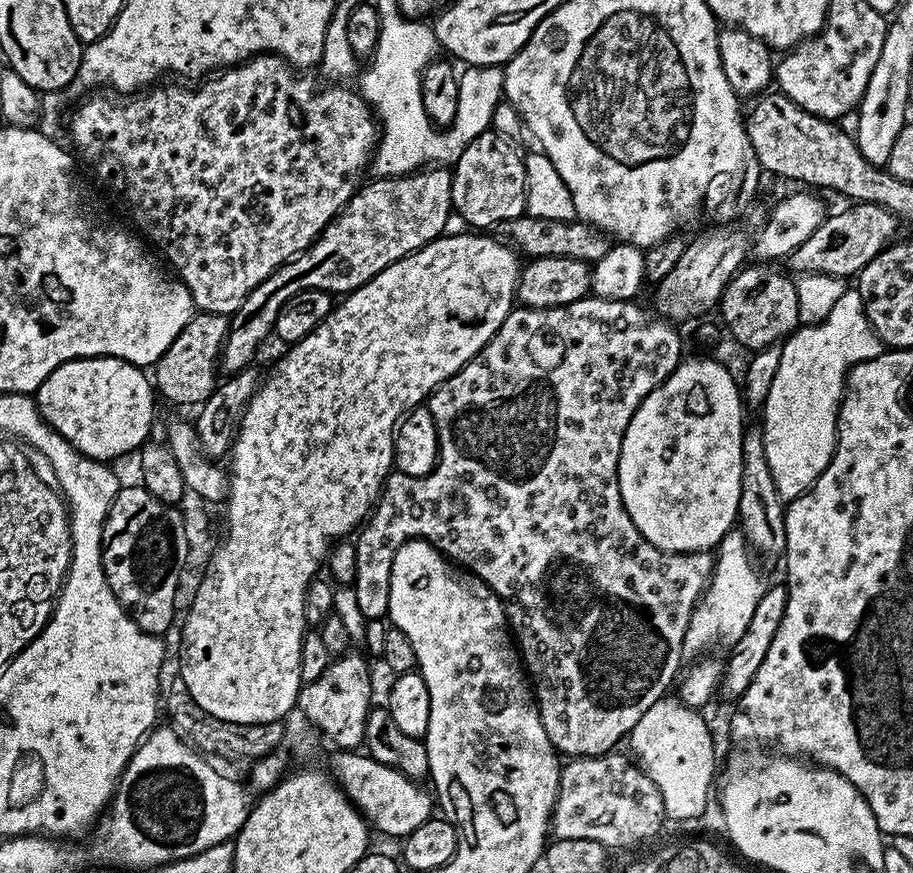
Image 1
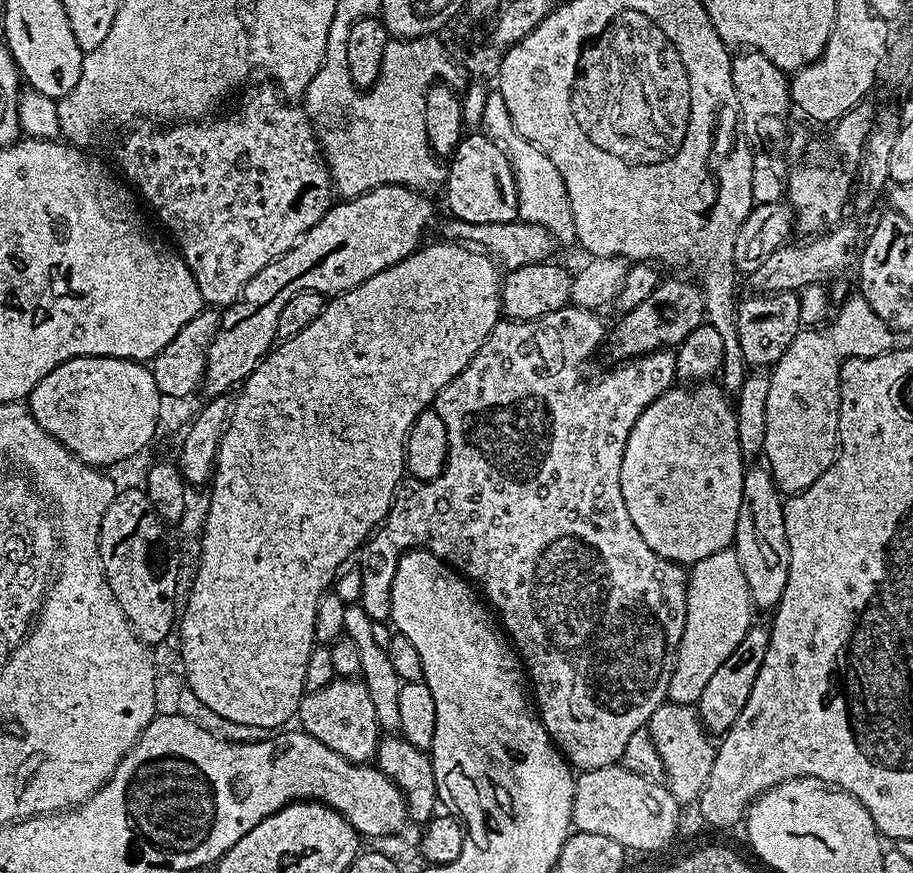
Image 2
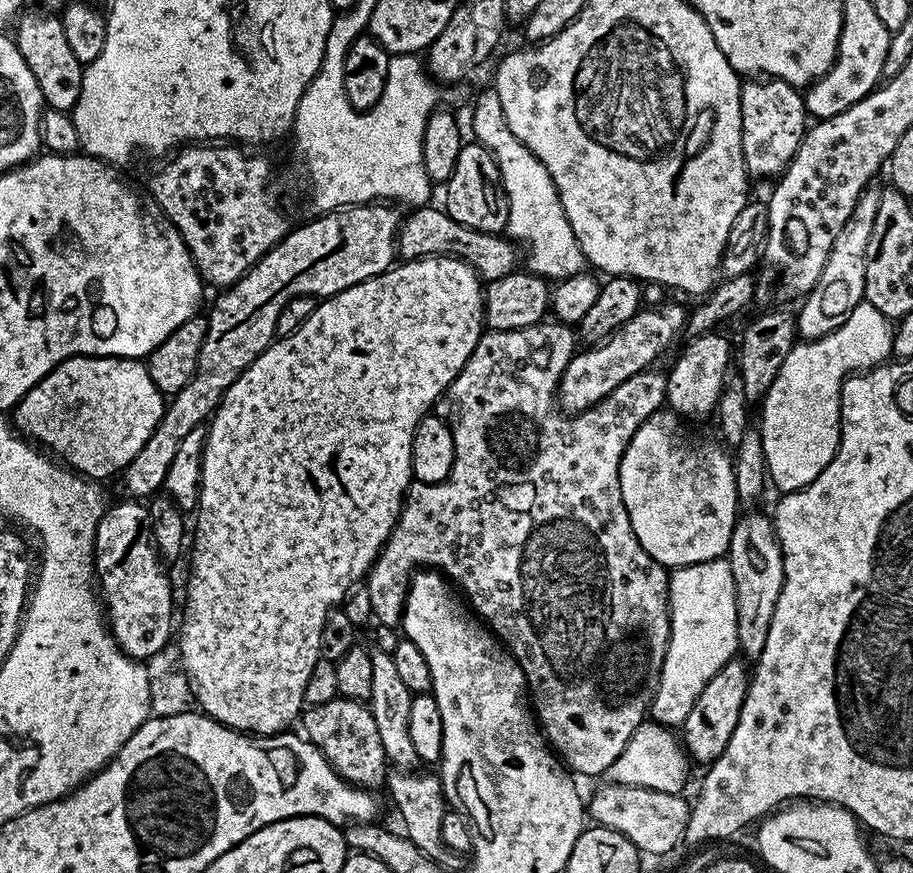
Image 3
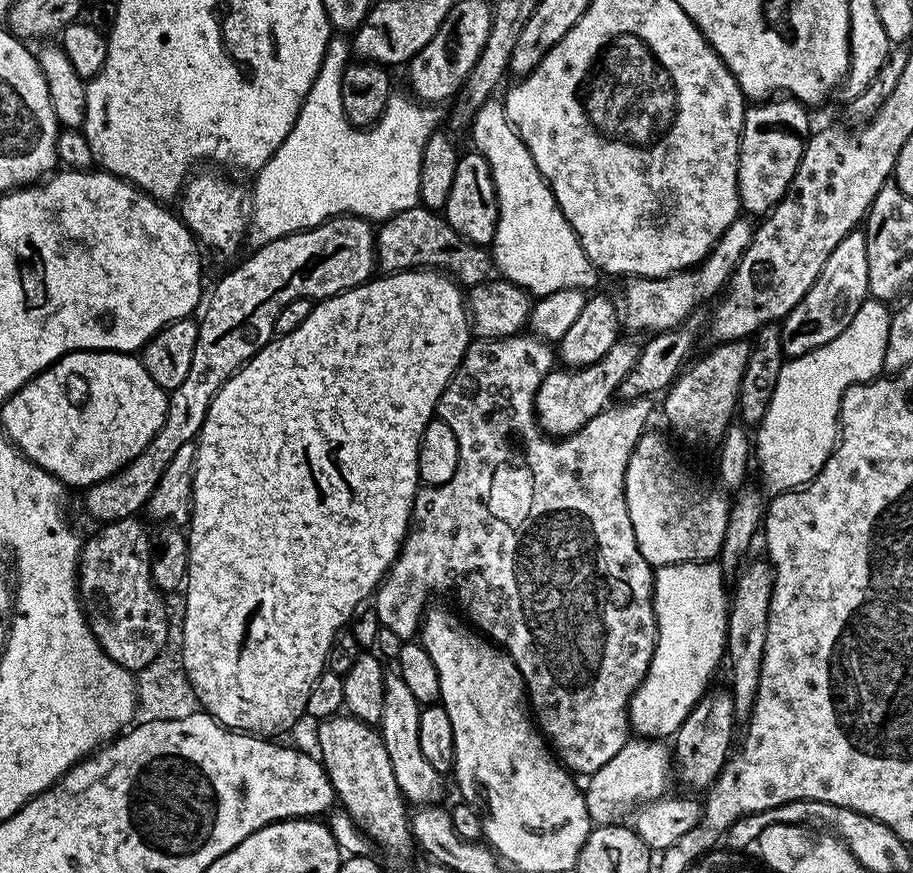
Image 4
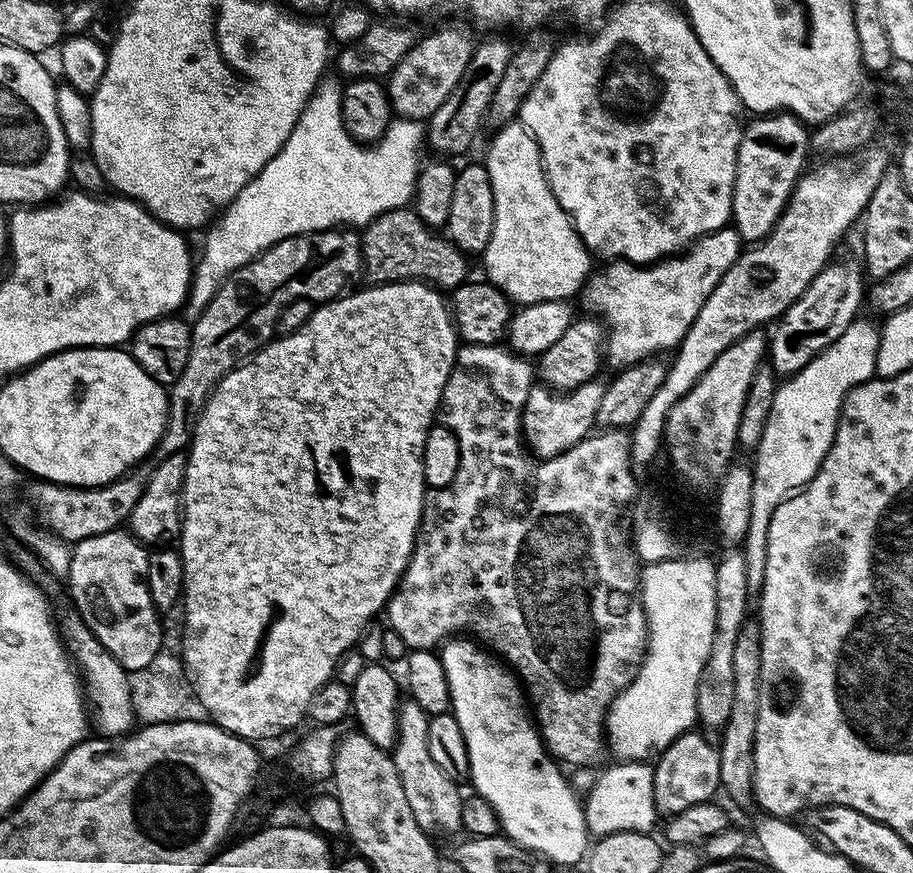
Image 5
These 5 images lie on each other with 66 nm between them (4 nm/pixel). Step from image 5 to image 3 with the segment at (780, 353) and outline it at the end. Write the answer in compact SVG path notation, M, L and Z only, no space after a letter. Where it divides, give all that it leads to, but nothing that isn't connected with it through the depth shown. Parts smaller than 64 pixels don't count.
M879 179L870 181L859 195L850 218L842 226L842 230L835 236L831 247L831 254L827 256L826 266L819 276L818 282L805 295L803 306L797 311L797 335L803 340L820 340L828 336L838 326L844 324L854 310L854 306L861 303L865 292L865 250L869 245L869 238L874 228L875 215L884 186Z

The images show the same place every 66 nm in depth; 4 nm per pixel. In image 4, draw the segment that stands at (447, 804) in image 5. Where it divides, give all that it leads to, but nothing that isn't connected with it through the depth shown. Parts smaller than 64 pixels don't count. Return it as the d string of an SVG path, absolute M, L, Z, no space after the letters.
M388 670L384 674L384 697L382 698L382 718L378 731L386 746L386 754L390 754L390 766L394 770L394 782L398 782L398 790L414 806L432 806L440 796L441 773L430 766L426 754L422 754L422 746L418 742L418 722L420 721L421 704L414 694L402 682L399 671Z

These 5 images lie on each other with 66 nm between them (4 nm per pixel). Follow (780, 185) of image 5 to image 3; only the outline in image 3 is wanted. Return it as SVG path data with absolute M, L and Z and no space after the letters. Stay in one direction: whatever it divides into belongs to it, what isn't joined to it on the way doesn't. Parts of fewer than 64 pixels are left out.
M752 78L747 82L740 85L740 109L742 110L742 154L744 155L744 165L748 171L749 177L753 181L756 180L768 180L779 177L781 172L785 172L788 169L788 163L794 158L794 154L798 150L798 146L802 142L804 133L806 131L806 113L804 111L804 98L801 89L796 88L793 84L787 84L784 80L778 80L775 78Z

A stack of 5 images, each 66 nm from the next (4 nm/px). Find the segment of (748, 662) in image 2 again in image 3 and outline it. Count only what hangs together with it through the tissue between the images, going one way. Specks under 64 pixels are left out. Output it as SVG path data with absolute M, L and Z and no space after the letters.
M733 658L718 670L718 674L714 674L714 678L710 678L710 682L706 682L706 686L702 686L702 694L698 694L682 725L682 744L693 761L701 760L704 766L708 766L720 757L722 750L726 750L726 742L730 742L730 734L734 734L734 726L738 726L749 679L749 665L743 659Z

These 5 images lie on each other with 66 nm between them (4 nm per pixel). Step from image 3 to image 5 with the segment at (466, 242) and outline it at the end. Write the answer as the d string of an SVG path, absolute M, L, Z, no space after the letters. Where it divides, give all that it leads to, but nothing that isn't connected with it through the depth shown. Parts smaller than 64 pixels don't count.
M408 206L384 212L376 220L371 220L363 229L360 249L364 259L363 275L365 277L368 275L372 284L396 284L400 280L423 280L425 284L430 284L437 290L445 290L444 288L454 290L459 284L469 279L469 257L461 252L458 246L454 246L454 242L448 239L447 235L424 224L422 218L418 218L418 214Z

